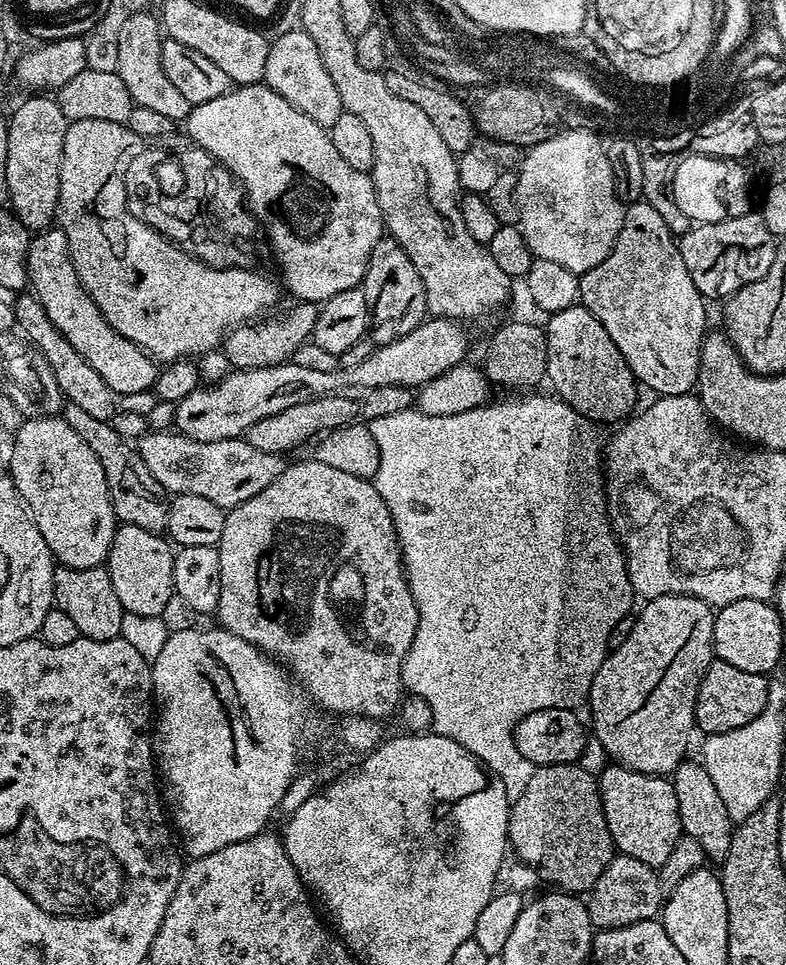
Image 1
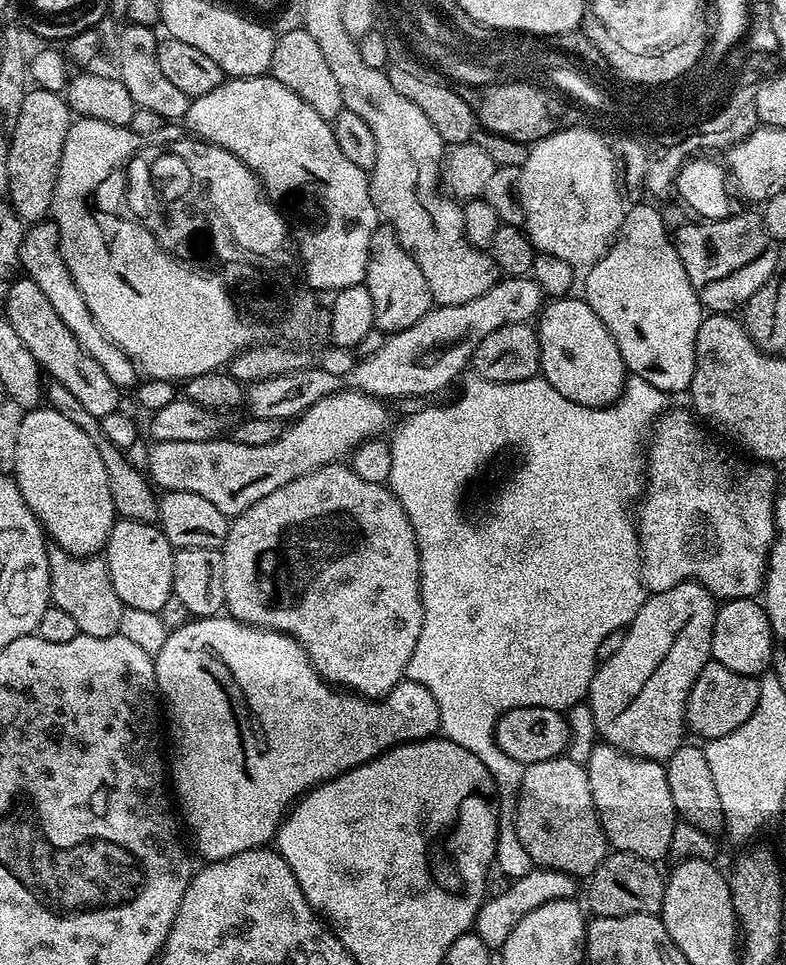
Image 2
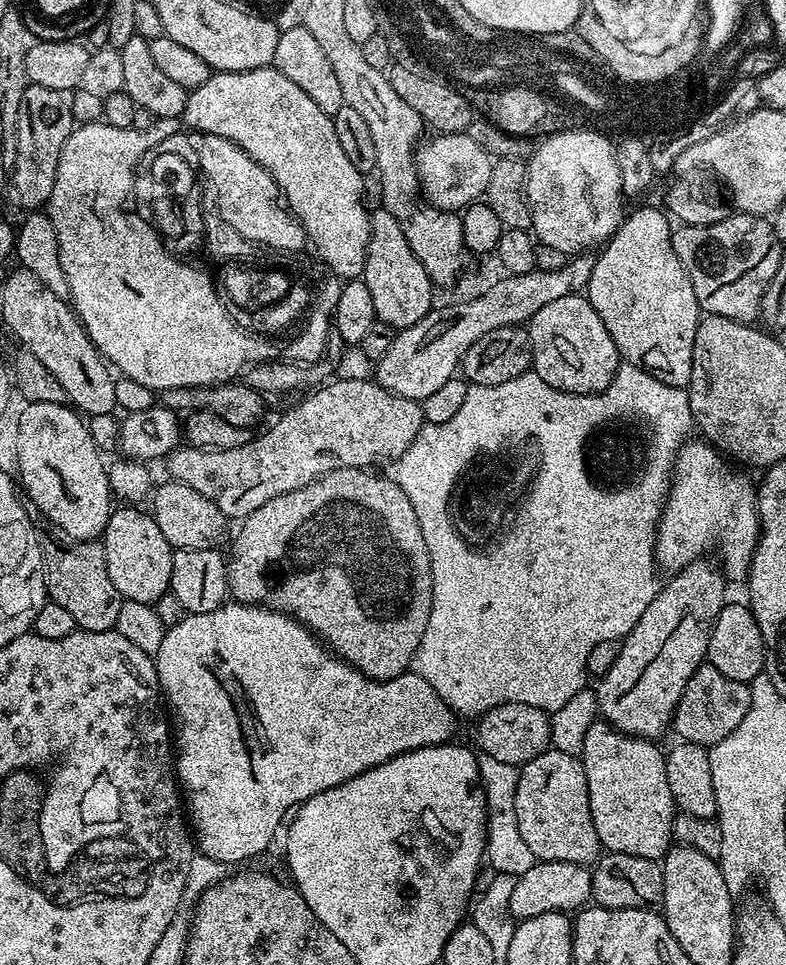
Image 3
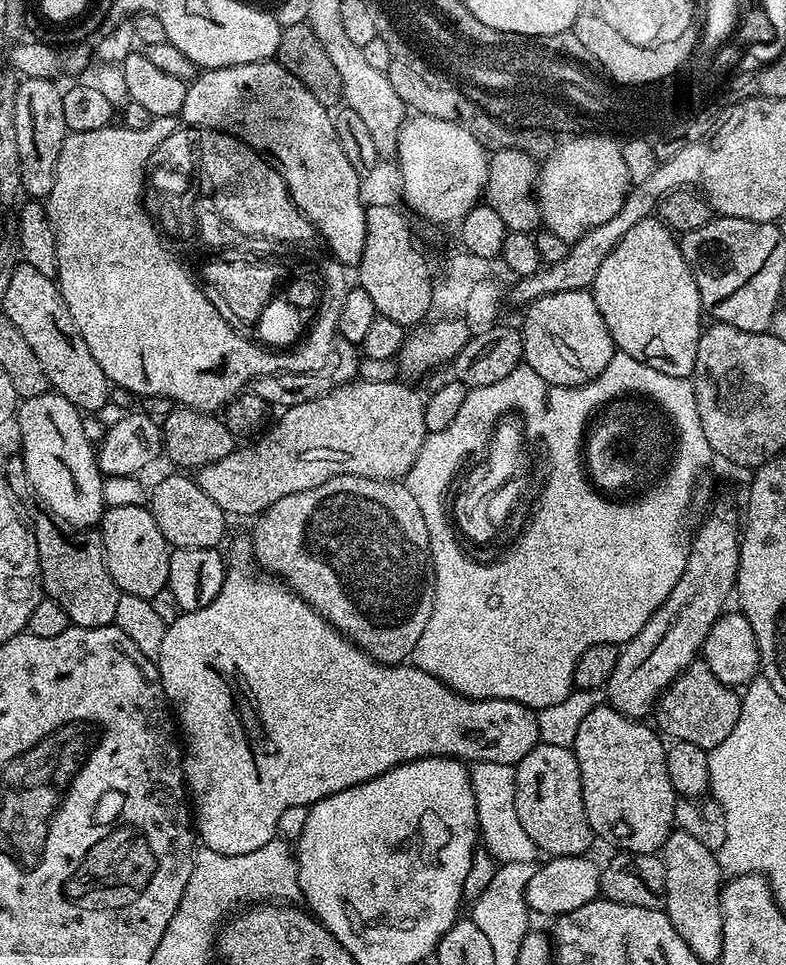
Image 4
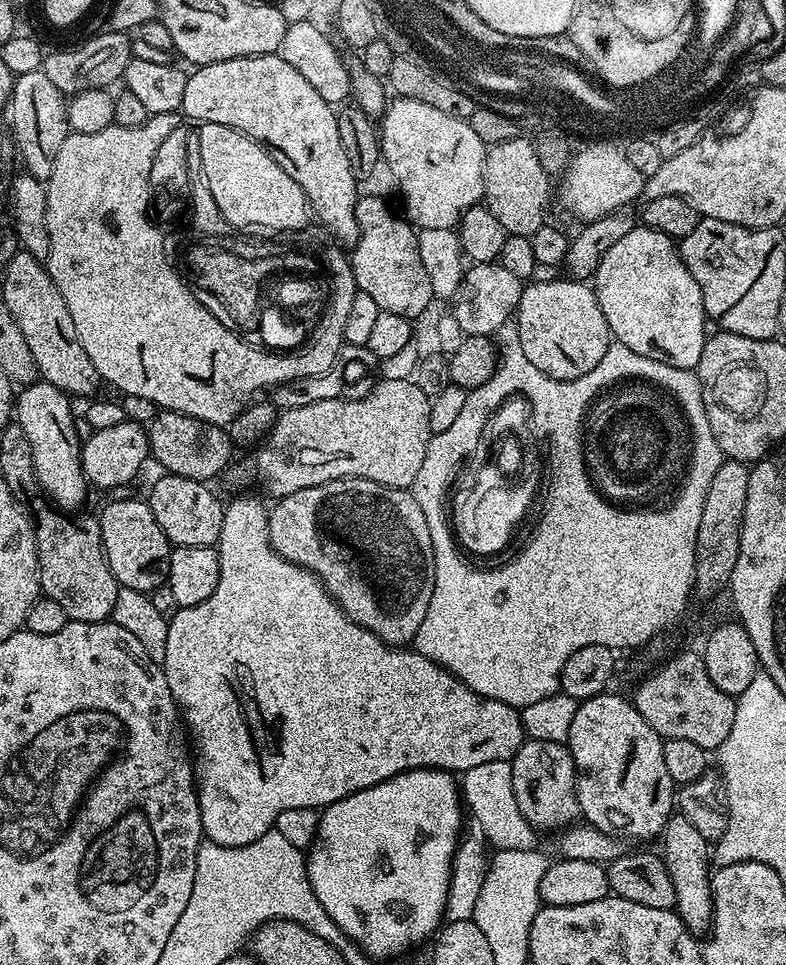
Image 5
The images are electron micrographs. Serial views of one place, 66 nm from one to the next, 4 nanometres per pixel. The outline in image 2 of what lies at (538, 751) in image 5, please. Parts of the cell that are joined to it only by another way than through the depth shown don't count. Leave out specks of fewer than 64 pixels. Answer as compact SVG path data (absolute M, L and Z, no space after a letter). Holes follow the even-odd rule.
M567 755L527 765L520 795L516 798L516 833L518 842L526 846L526 854L530 854L533 865L565 872L577 878L591 877L597 866L608 857L610 845L594 806L594 794L590 794L587 767L569 760Z

